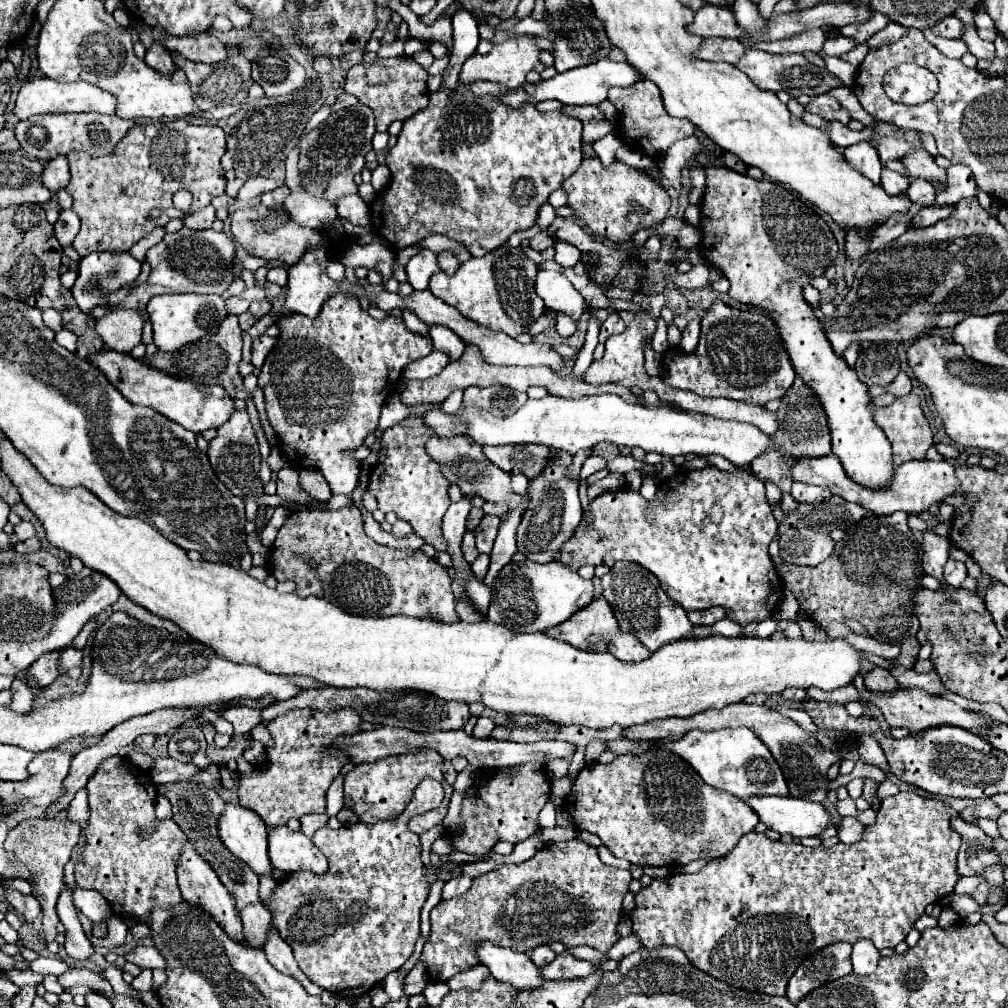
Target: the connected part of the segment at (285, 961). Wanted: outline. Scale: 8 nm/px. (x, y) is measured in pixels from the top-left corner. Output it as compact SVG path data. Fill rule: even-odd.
M270 927L268 933L270 933L270 935L268 935L266 943L264 943L266 959L268 959L280 973L286 973L286 975L298 979L310 995L320 995L322 989L316 987L314 983L310 983L310 981L306 979L306 975L302 975L298 963L294 961L294 955L292 955L292 951L290 951L290 945L286 945L286 943L280 939L280 935L278 935L278 931L276 931L274 927Z

